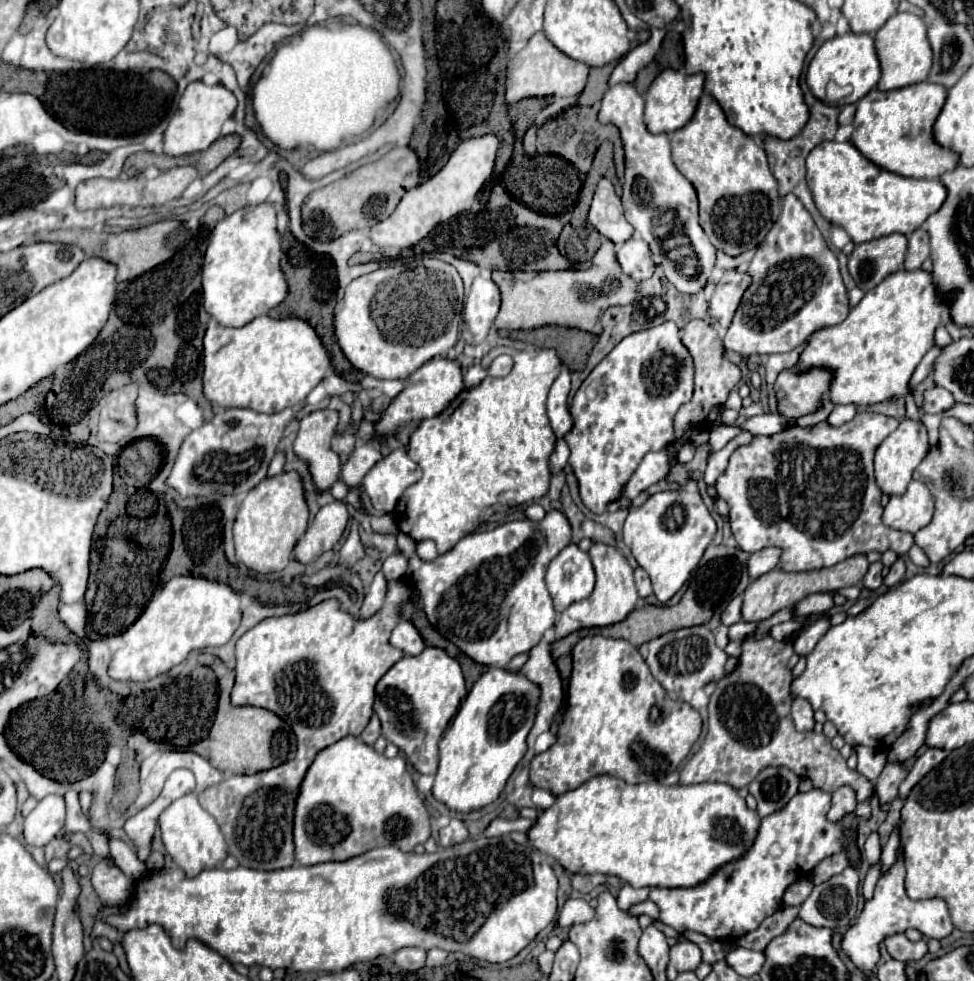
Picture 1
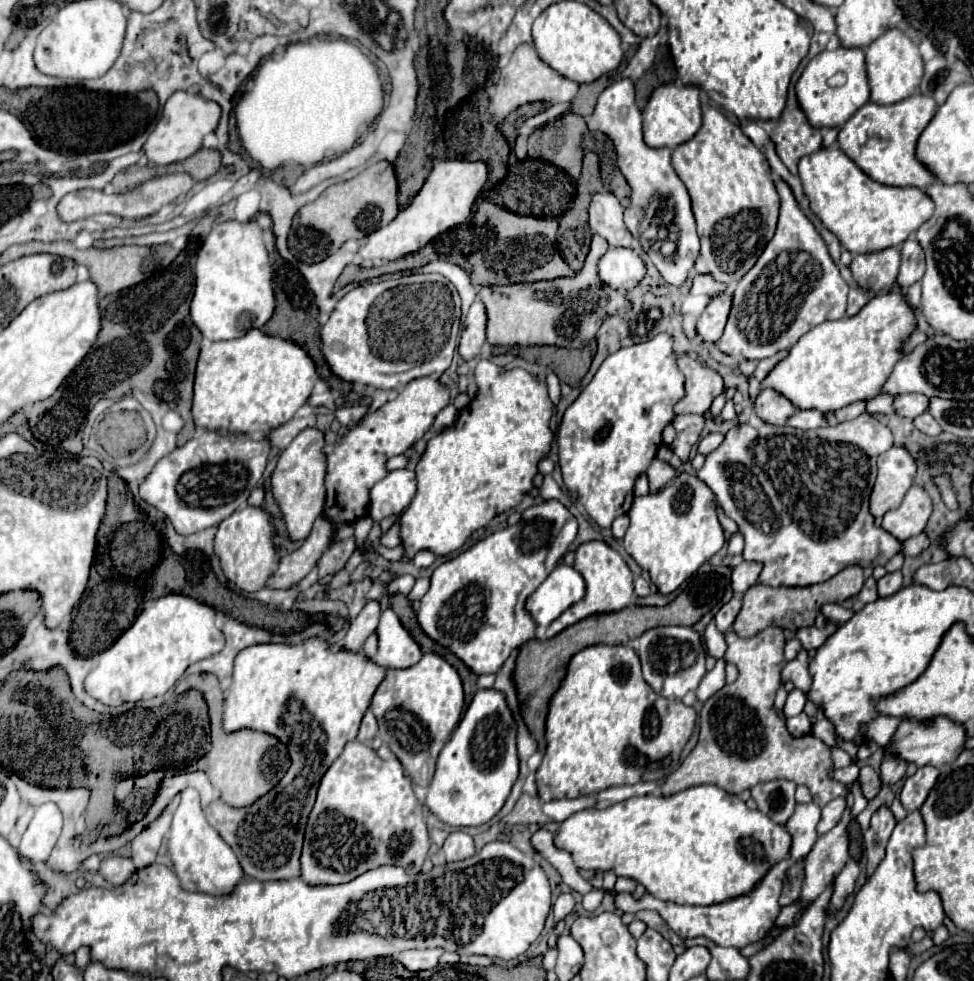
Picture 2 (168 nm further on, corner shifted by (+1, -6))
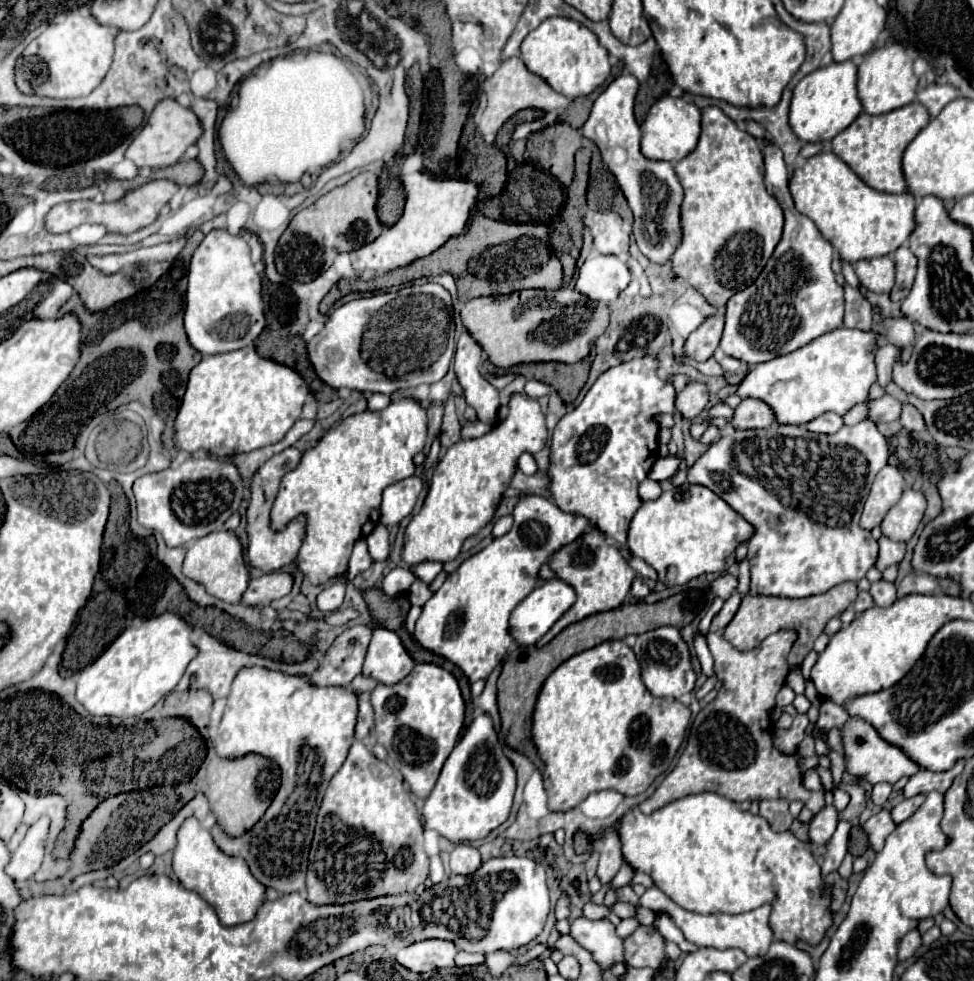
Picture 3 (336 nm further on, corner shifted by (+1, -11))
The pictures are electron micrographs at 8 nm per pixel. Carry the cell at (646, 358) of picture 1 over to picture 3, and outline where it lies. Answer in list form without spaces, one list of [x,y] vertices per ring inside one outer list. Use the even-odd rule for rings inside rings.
[[[653,357],[631,359],[623,365],[611,367],[603,373],[595,385],[587,391],[581,405],[569,411],[555,427],[549,455],[549,477],[553,503],[565,513],[579,513],[589,517],[603,533],[613,537],[619,547],[627,545],[627,529],[635,511],[643,505],[637,487],[647,477],[651,465],[657,461],[657,413],[673,413],[675,389],[667,381],[657,377],[657,361]]]

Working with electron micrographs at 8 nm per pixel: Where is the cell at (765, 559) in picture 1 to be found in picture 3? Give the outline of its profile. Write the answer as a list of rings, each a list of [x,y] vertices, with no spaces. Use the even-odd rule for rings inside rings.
[[[719,575],[713,583],[711,583],[711,591],[713,591],[713,595],[719,595],[719,597],[723,597],[723,599],[727,599],[733,591],[735,591],[735,587],[737,587],[737,577],[733,577],[733,575]]]

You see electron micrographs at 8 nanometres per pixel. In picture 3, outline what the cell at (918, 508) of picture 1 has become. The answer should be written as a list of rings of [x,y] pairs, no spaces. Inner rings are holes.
[[[905,489],[897,505],[889,509],[881,523],[881,531],[885,537],[891,537],[893,541],[907,541],[917,531],[921,517],[925,513],[925,497],[919,491]]]

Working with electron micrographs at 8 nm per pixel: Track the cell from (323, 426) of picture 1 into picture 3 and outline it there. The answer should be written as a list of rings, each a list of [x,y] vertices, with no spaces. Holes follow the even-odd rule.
[[[289,447],[289,449],[273,455],[253,475],[249,507],[247,507],[247,513],[245,513],[245,519],[247,519],[247,525],[245,525],[245,531],[247,531],[245,559],[247,559],[249,567],[261,569],[261,571],[279,571],[281,567],[293,563],[293,559],[297,557],[297,551],[301,547],[303,533],[305,533],[305,519],[303,519],[303,515],[297,517],[295,521],[291,521],[285,529],[271,531],[271,527],[269,527],[269,511],[271,511],[273,501],[275,501],[275,493],[279,489],[279,481],[281,481],[283,473],[289,473],[291,469],[295,469],[295,465],[299,463],[299,457],[301,457],[301,453],[295,447]]]

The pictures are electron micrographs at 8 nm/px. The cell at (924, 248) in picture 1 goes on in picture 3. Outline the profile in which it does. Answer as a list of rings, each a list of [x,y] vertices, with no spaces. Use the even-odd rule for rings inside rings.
[[[901,245],[895,251],[895,285],[889,293],[891,301],[903,301],[903,297],[907,297],[907,293],[911,291],[913,279],[915,279],[915,255],[907,249],[907,245]]]

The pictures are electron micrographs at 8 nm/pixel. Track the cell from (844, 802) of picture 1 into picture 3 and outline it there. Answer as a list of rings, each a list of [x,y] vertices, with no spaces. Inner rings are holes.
[[[825,805],[809,823],[809,841],[823,845],[831,839],[837,827],[837,811],[833,805]]]

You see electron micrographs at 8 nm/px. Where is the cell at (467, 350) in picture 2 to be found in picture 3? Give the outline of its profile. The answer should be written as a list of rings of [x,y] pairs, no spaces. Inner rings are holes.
[[[463,331],[457,341],[453,371],[459,379],[467,405],[471,405],[477,411],[479,421],[495,423],[499,411],[499,391],[479,373],[479,363],[479,343],[467,331]]]

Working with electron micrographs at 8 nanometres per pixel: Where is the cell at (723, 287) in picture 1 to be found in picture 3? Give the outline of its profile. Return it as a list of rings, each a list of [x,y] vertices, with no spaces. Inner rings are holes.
[[[709,317],[699,329],[695,329],[685,341],[685,355],[695,361],[707,361],[717,349],[723,333],[723,319]]]

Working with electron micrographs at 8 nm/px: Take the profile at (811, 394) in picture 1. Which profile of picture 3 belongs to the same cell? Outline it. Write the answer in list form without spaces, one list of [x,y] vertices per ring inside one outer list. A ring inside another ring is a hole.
[[[741,399],[729,423],[735,429],[765,429],[775,423],[775,415],[771,413],[771,407],[763,405],[759,399]]]

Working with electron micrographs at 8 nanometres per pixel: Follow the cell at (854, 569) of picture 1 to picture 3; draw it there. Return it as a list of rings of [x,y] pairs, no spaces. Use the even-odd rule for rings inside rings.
[[[841,583],[833,589],[829,589],[823,595],[813,595],[805,599],[783,599],[783,597],[761,597],[761,595],[747,595],[743,597],[735,617],[725,627],[723,637],[739,651],[751,651],[755,649],[763,637],[779,631],[779,629],[795,629],[799,633],[797,643],[791,649],[789,655],[789,667],[799,669],[805,655],[813,649],[813,641],[821,635],[823,627],[831,617],[839,617],[857,597],[857,585],[855,583]]]

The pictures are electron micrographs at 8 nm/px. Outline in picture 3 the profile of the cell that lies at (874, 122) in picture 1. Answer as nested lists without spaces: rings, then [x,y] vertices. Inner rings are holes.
[[[917,101],[883,115],[861,113],[845,131],[841,131],[831,141],[833,153],[843,159],[869,187],[885,193],[905,193],[907,185],[901,169],[901,157],[907,145],[917,137],[917,133],[927,127],[929,119],[931,117],[927,117],[927,109],[923,109],[923,105],[919,105]]]

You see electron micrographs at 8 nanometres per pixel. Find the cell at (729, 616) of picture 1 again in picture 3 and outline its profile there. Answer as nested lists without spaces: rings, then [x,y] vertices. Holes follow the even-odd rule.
[[[731,593],[731,597],[729,597],[729,599],[725,601],[725,605],[721,607],[721,611],[713,617],[709,631],[723,631],[723,629],[729,625],[729,621],[733,619],[733,615],[737,613],[739,603],[741,603],[741,595],[739,595],[739,593]]]

